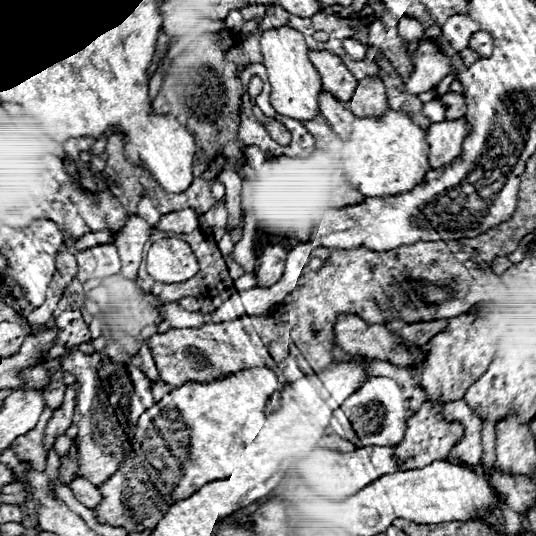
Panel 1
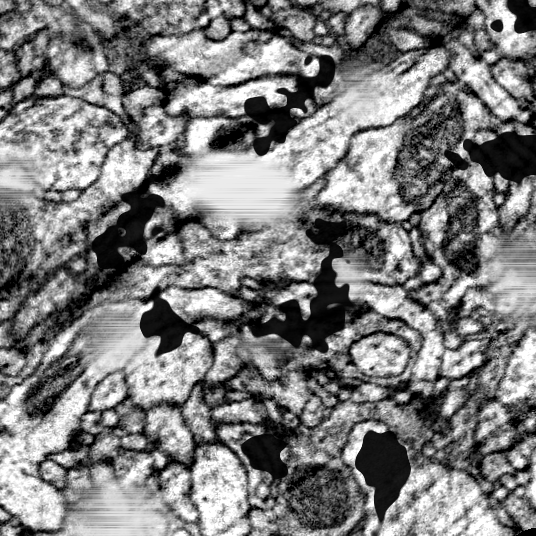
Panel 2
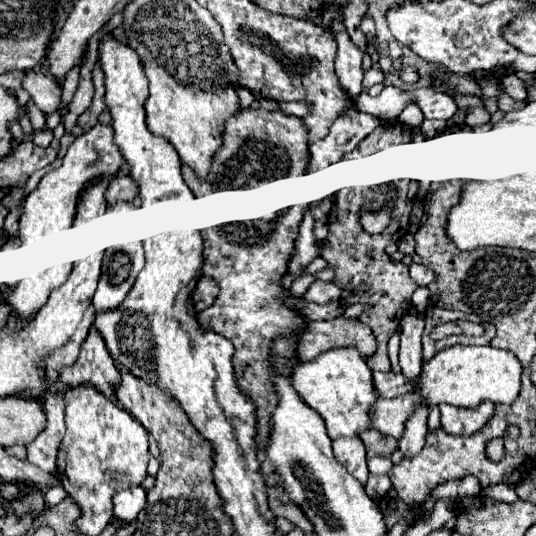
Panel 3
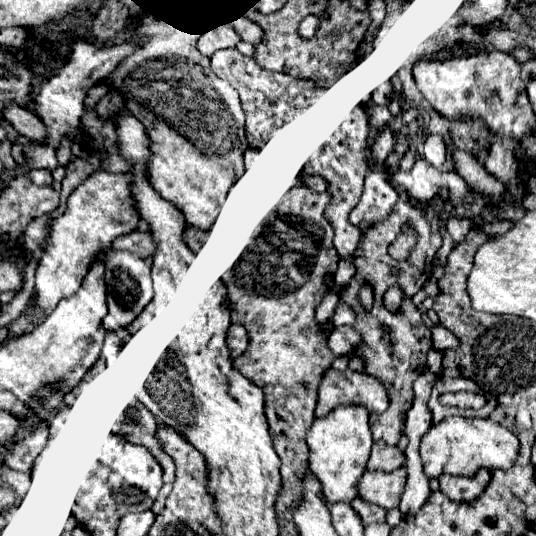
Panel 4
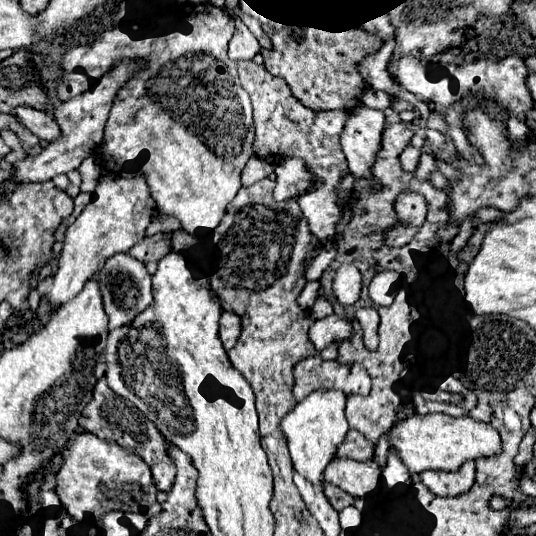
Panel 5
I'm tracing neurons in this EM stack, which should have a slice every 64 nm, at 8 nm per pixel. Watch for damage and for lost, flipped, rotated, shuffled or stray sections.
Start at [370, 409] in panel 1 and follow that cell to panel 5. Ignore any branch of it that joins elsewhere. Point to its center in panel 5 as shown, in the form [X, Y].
[126, 288]

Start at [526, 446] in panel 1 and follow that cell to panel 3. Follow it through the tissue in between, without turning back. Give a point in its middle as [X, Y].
[11, 422]

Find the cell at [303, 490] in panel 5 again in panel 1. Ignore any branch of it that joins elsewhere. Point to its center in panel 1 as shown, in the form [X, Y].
[444, 138]

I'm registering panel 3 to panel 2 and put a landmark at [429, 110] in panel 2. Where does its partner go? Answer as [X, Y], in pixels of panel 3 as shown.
[150, 40]

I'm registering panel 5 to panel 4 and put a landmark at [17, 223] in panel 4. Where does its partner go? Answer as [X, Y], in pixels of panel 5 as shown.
[28, 229]

